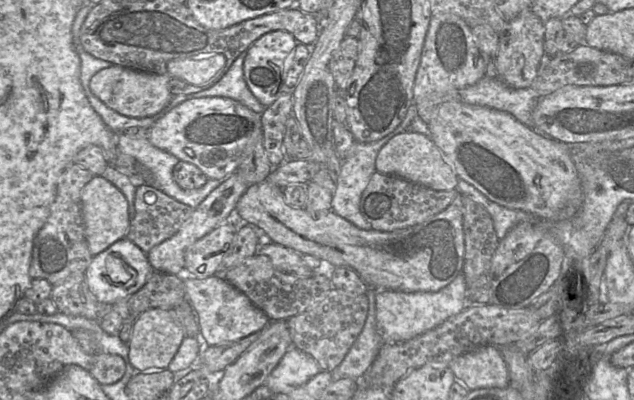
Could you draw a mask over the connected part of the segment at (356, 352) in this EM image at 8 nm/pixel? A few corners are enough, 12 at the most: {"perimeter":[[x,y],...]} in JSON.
{"perimeter":[[461,272],[436,292],[368,289],[364,327],[332,379],[360,379],[382,344],[467,305]]}

